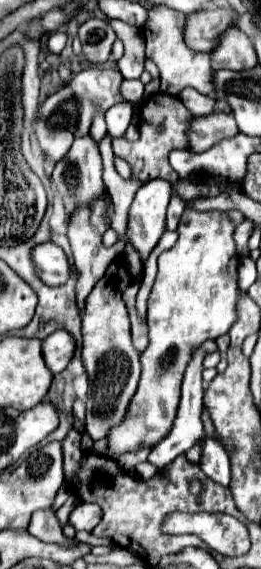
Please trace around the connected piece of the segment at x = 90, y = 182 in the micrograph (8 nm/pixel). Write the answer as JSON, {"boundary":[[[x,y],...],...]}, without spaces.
{"boundary":[[[90,135],[80,137],[72,143],[70,151],[64,155],[64,159],[60,159],[54,167],[52,173],[52,181],[58,189],[58,195],[64,201],[66,213],[68,217],[76,211],[78,205],[90,205],[92,201],[96,201],[102,193],[104,193],[104,183],[102,183],[102,159],[100,159],[100,151],[98,145],[92,141]]]}

